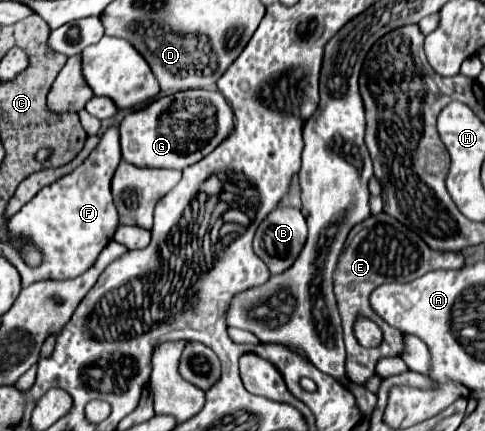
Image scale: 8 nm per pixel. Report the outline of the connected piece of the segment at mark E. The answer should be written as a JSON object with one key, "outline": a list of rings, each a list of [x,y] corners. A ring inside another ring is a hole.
{"outline":[[[378,213],[378,215],[370,215],[368,219],[364,219],[362,223],[358,223],[350,235],[348,241],[344,245],[344,251],[340,255],[340,263],[338,269],[334,273],[334,293],[338,299],[338,309],[342,315],[342,327],[344,327],[344,343],[346,343],[346,375],[352,383],[356,385],[366,385],[366,381],[374,375],[374,367],[378,363],[378,359],[382,357],[396,357],[402,351],[402,333],[394,327],[390,327],[380,315],[376,315],[370,307],[370,293],[380,287],[382,283],[408,283],[414,281],[422,275],[426,275],[428,271],[434,269],[460,269],[464,265],[464,257],[460,251],[452,251],[452,253],[438,253],[434,249],[430,249],[422,237],[418,237],[418,233],[414,233],[412,229],[408,229],[406,225],[402,225],[400,221],[396,221],[394,217],[386,215],[386,213]],[[358,315],[366,315],[368,319],[372,319],[374,323],[378,323],[378,327],[384,331],[384,341],[380,343],[380,347],[374,349],[364,349],[356,343],[354,339],[354,319]]]}

